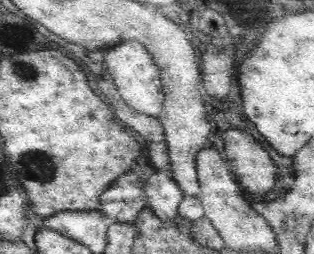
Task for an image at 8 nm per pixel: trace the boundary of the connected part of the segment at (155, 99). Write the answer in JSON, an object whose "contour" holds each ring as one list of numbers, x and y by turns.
{"contour":[[125,40,119,45,110,46,110,49,106,50,104,59,105,70,110,72,120,95,127,101,127,104,133,110,157,118,164,103,162,78,159,67,153,61,151,54,143,47,143,44,139,41]]}

